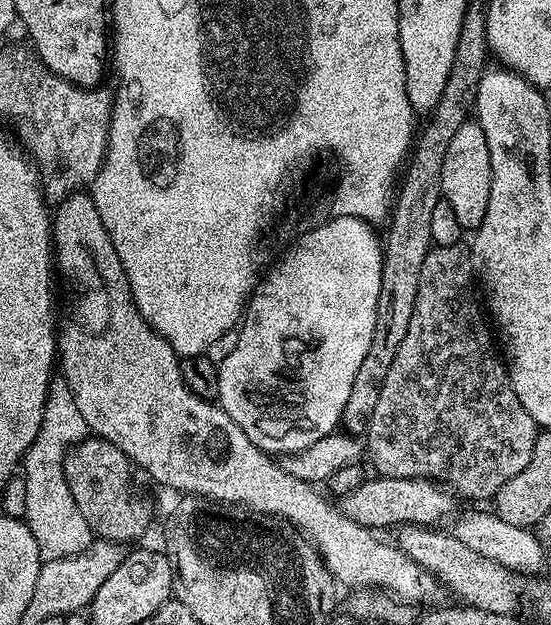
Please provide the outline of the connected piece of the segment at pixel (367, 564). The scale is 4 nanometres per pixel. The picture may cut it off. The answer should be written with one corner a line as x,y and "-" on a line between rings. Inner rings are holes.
77,191
59,205
55,206
54,216
52,218
52,247
54,250
54,265
60,273
76,288
76,298
72,301
72,310
68,313
68,318
63,318
62,324
58,329
58,365
64,374
62,380
68,385
73,393
73,399
78,405
78,411
82,413
89,430
95,436
102,440
109,440
110,443
124,451
137,470
145,469
154,480
160,485
165,485
168,489
177,489
177,494
191,495
193,497
204,497
207,501
223,503
229,507
243,507
245,510
254,513
269,513
272,517
280,517
290,525
296,526
309,541
315,545
321,557
324,558
324,566
332,573
332,578
341,586
349,585
349,590
357,589
382,589
391,593
393,596
404,601
415,601
414,599
422,599
424,601
432,601
436,597
436,588
438,582
431,573
426,572
418,563
414,563
414,559
410,559
406,553
397,549
395,544
379,541
377,534
373,530
362,527
358,523
354,523
354,519
350,519
335,504
328,505
328,501
319,493
315,484
295,478
293,474
288,474
280,466
279,460
273,459
269,454
263,453
260,448
254,444
242,431
242,427
238,427
238,423
234,423
234,419
230,419
230,415
226,415
226,411
221,409
215,400
207,401
198,395
194,395
194,391
190,391
190,387
186,385
186,379
182,379
182,371
180,370
181,358
177,357
174,347
170,347
170,343
166,343
166,339
162,335
158,335
158,331
154,331
151,325
144,320
143,315
138,311
136,300
132,297
130,291
130,283
126,279
126,271
122,267
122,259
118,259
118,251
114,251
114,243
110,243
110,235
106,231
106,227
102,224
102,219
98,215
98,207
94,207
94,199
91,192

